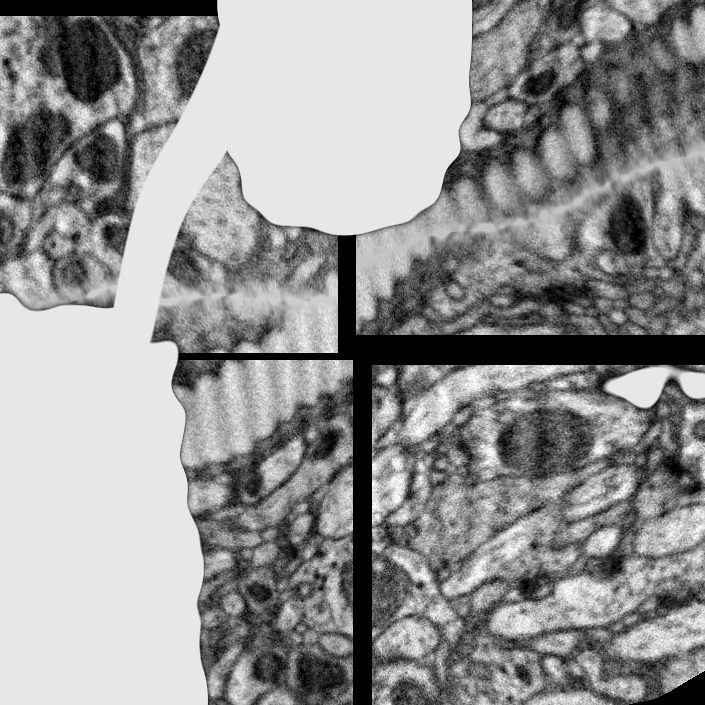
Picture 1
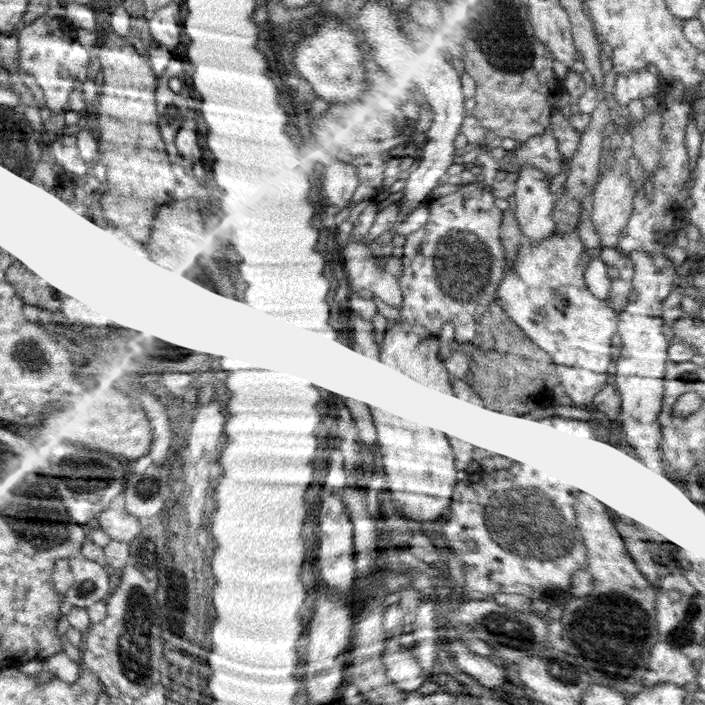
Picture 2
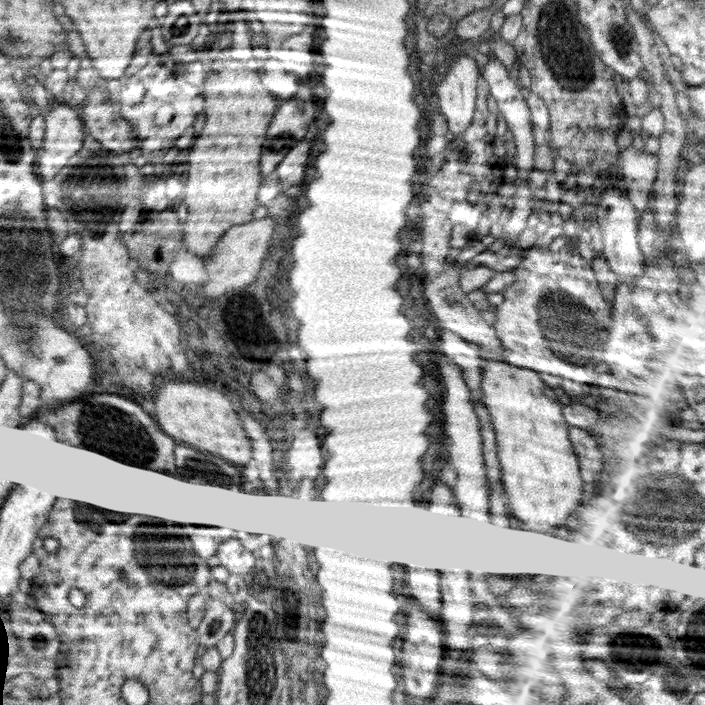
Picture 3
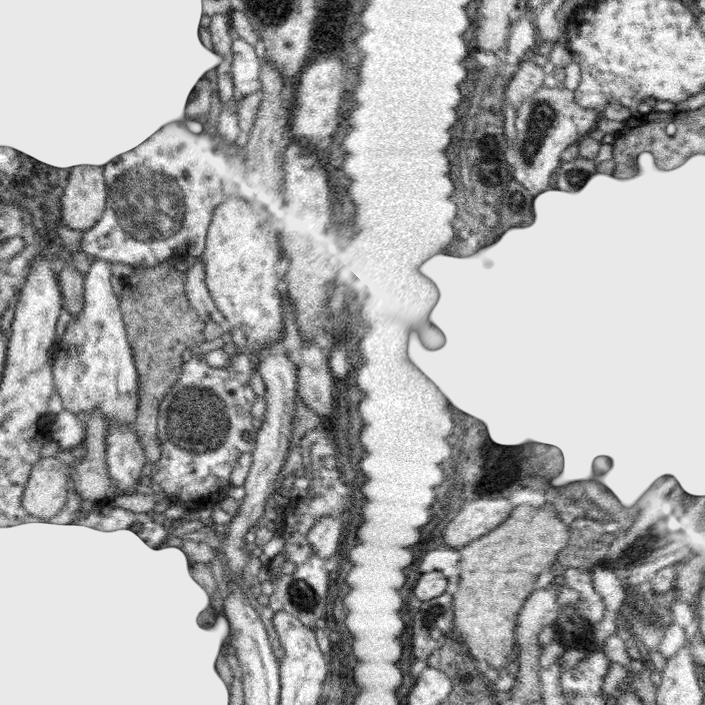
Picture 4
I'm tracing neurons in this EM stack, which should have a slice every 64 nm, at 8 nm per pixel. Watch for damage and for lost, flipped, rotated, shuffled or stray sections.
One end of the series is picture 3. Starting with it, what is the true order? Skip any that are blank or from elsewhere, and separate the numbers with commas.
3, 2, 4, 1

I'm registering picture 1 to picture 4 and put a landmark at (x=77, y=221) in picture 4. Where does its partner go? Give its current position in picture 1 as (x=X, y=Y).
(x=426, y=630)

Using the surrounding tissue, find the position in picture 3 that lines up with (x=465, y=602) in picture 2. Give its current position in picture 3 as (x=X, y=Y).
(x=586, y=629)

